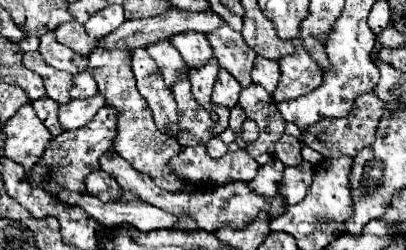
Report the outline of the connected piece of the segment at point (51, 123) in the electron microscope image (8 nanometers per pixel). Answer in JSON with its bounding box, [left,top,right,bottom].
[32,97,64,137]

